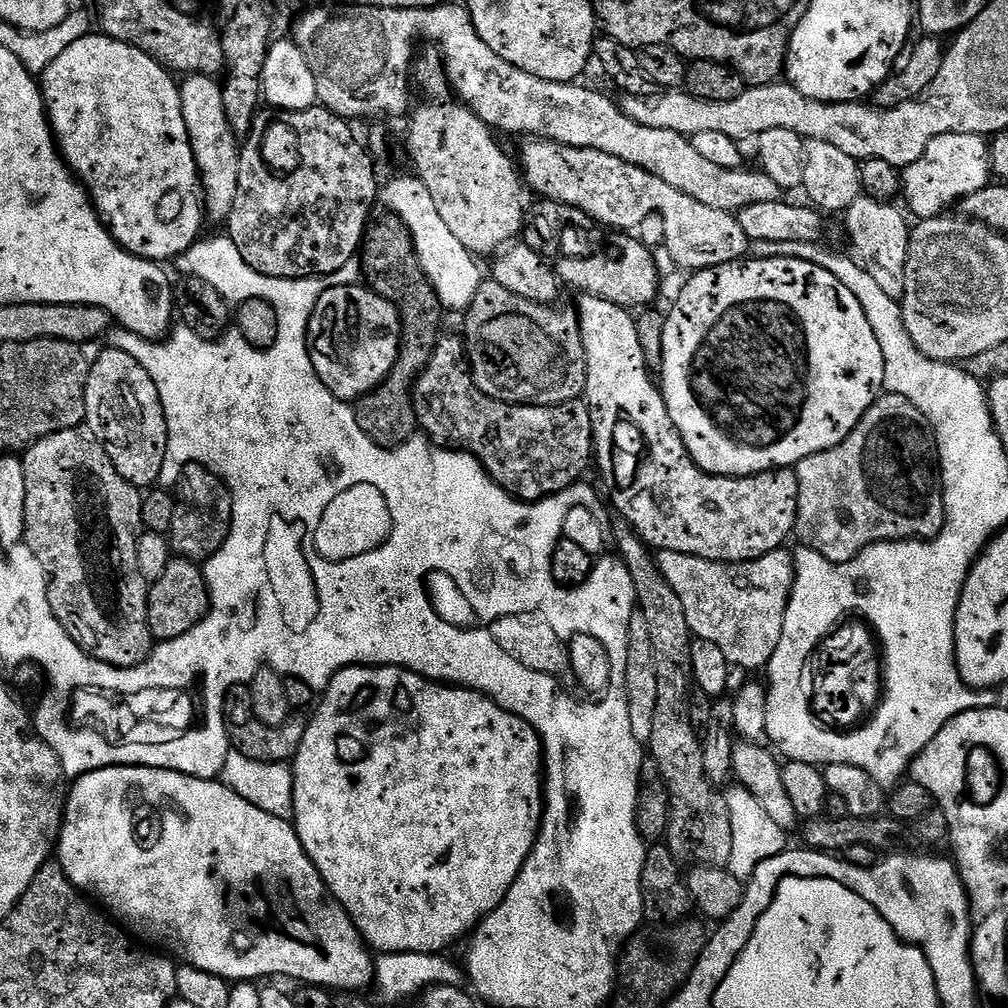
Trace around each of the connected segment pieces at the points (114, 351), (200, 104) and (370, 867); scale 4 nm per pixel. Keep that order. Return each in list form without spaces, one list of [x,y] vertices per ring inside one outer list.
[[[108,346],[100,357],[91,361],[86,382],[86,426],[102,442],[110,462],[114,462],[114,470],[126,478],[135,488],[148,490],[159,481],[162,474],[162,462],[166,458],[168,445],[168,427],[162,410],[162,398],[158,394],[158,386],[154,386],[154,378],[130,358],[122,350]]]
[[[192,74],[180,84],[182,118],[190,138],[192,153],[196,159],[196,171],[200,174],[200,186],[204,210],[209,221],[223,225],[238,195],[238,166],[240,150],[238,137],[232,132],[223,106],[222,87],[213,77]]]
[[[343,668],[324,689],[312,714],[302,738],[302,746],[296,751],[291,765],[294,827],[306,854],[332,891],[332,897],[347,910],[360,937],[373,953],[413,952],[433,955],[443,953],[446,950],[443,948],[450,947],[455,940],[463,941],[484,917],[504,901],[536,844],[536,835],[540,833],[546,811],[540,735],[522,718],[502,710],[502,706],[481,692],[428,680],[405,668]]]

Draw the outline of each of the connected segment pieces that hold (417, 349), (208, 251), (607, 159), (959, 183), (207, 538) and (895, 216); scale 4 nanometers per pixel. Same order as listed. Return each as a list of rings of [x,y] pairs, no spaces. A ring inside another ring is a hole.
[[[395,218],[380,220],[369,227],[362,245],[362,276],[367,287],[377,292],[382,298],[386,298],[396,307],[400,315],[400,353],[390,370],[390,374],[384,379],[384,383],[375,388],[374,391],[361,396],[355,401],[354,411],[358,426],[379,448],[397,448],[399,444],[406,443],[417,435],[418,425],[414,406],[412,405],[412,387],[416,385],[417,378],[422,374],[426,362],[430,360],[430,354],[434,354],[434,345],[442,335],[440,329],[440,311],[442,305],[432,285],[424,278],[419,264],[416,262],[416,251],[412,249],[412,237],[407,228]]]
[[[226,234],[212,236],[209,240],[207,238],[197,240],[190,246],[190,250],[186,250],[181,256],[176,257],[174,267],[180,271],[181,277],[202,278],[202,282],[214,286],[214,290],[218,290],[218,294],[222,294],[222,298],[233,305],[247,300],[265,300],[277,305],[282,298],[282,282],[284,280],[270,278],[266,274],[258,274],[258,270],[254,270],[254,266],[250,266],[246,262],[246,258],[242,258],[238,246],[234,246],[234,242]]]
[[[535,138],[529,139],[525,144],[528,145],[521,150],[520,160],[518,156],[518,168],[522,173],[523,183],[527,187],[529,184],[537,192],[537,197],[576,207],[584,211],[597,225],[605,224],[608,228],[636,228],[651,212],[657,212],[664,219],[663,247],[670,254],[670,258],[674,258],[677,269],[717,268],[723,264],[743,261],[749,255],[750,241],[746,238],[746,234],[742,234],[742,226],[733,213],[714,210],[711,206],[702,206],[702,202],[694,202],[694,198],[674,190],[674,186],[666,186],[662,178],[593,148],[575,148],[565,144],[555,144],[553,140]]]
[[[942,134],[926,146],[922,158],[914,162],[902,172],[902,200],[908,203],[907,211],[913,212],[920,220],[930,220],[934,216],[945,213],[951,206],[959,205],[960,201],[978,190],[987,188],[990,183],[990,144],[983,136],[974,134]]]
[[[188,464],[180,469],[180,479],[174,485],[174,526],[170,533],[170,543],[173,553],[185,560],[203,562],[216,556],[218,550],[226,542],[232,525],[232,495],[224,485],[224,479],[216,476],[206,466],[201,464]]]
[[[862,194],[848,207],[848,211],[843,213],[842,220],[845,230],[848,231],[848,240],[852,243],[851,251],[855,259],[866,270],[866,274],[870,274],[874,282],[878,282],[878,287],[890,294],[890,298],[899,301],[904,295],[910,224],[904,221],[903,211],[900,213],[892,207],[896,206]]]

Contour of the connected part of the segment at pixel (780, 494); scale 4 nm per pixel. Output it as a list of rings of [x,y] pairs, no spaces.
[[[581,295],[580,333],[582,334],[582,346],[586,350],[586,386],[583,399],[590,410],[592,419],[592,443],[594,445],[594,464],[600,467],[600,480],[616,507],[616,512],[621,516],[623,523],[631,528],[649,549],[663,550],[665,552],[677,552],[678,554],[690,554],[703,560],[713,560],[719,564],[748,564],[751,560],[762,558],[768,552],[774,552],[785,547],[784,539],[793,535],[796,527],[796,511],[800,505],[800,483],[795,471],[791,468],[778,468],[775,472],[760,472],[757,476],[711,476],[693,462],[688,456],[686,446],[674,426],[674,422],[668,413],[668,407],[664,401],[663,391],[654,383],[648,375],[649,366],[642,354],[642,346],[638,342],[638,330],[633,313],[627,308],[619,308],[614,302],[606,302],[606,298]]]

